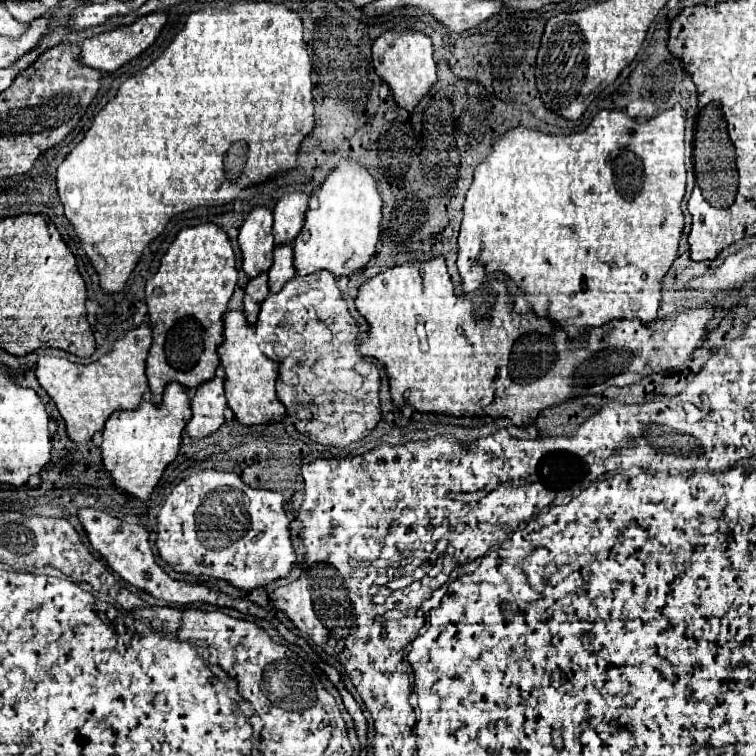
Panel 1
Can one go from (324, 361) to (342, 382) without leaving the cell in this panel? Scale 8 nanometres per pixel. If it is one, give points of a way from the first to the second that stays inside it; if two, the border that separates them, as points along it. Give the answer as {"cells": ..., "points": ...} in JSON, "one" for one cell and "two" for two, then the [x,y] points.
{"cells":"one","points":[[338,382]]}

